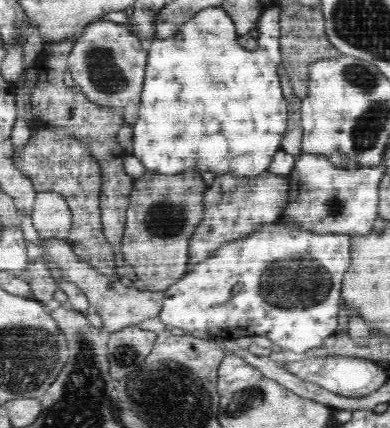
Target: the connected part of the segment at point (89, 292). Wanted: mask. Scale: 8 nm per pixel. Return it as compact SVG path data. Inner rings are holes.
M41 238L41 249L45 253L47 263L57 266L60 276L79 287L86 295L90 306L96 308L96 312L102 318L102 329L105 335L126 326L138 325L146 318L159 316L164 300L163 291L148 292L147 290L138 290L134 286L125 288L119 279L105 276L96 268L88 266L85 262L78 261L67 241Z

